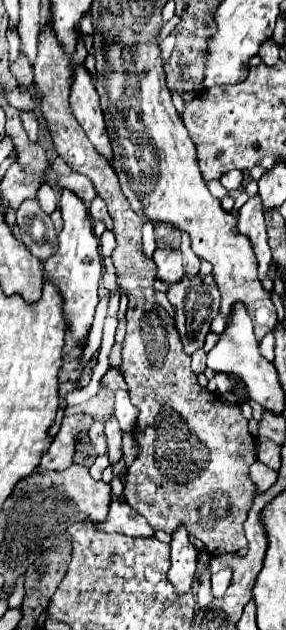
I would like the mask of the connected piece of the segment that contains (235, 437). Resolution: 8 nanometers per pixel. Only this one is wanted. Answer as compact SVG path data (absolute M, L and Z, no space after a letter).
M48 21L48 25L40 33L40 45L38 45L38 59L34 63L34 97L38 97L38 105L42 111L42 117L46 121L46 127L52 135L54 147L58 155L72 167L72 171L84 173L92 179L98 195L106 201L108 213L114 219L114 235L118 241L118 247L112 253L112 261L116 267L118 287L128 295L128 325L126 325L126 339L122 343L122 371L124 379L130 391L132 405L138 407L138 423L134 429L134 439L138 443L138 455L128 469L128 483L124 485L124 499L126 503L138 511L146 521L162 529L166 533L172 533L180 523L186 527L186 531L200 539L210 555L224 555L224 553L236 553L244 547L244 529L242 523L246 521L248 509L252 505L252 483L248 479L248 467L256 461L256 439L248 431L248 421L242 417L240 411L230 411L224 403L218 403L218 399L202 389L196 381L196 373L190 367L190 355L182 351L182 339L178 337L178 329L174 325L174 319L160 309L160 305L154 299L154 279L156 279L156 263L154 259L146 257L142 251L142 215L134 213L130 209L130 203L126 201L118 177L110 165L94 147L90 145L90 139L86 133L82 133L82 127L78 125L76 117L72 115L68 95L70 95L70 79L72 79L72 63L82 63L86 57L84 41L78 41L76 53L68 55L62 45L58 45L58 37L54 37L54 29Z

